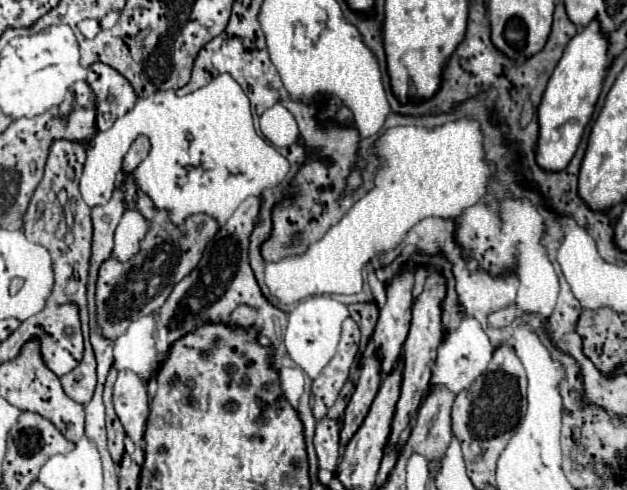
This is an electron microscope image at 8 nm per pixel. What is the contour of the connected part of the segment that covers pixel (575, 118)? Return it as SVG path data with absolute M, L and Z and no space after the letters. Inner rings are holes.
M592 21L588 27L576 33L576 37L564 49L562 59L558 61L548 87L544 91L542 103L538 107L538 139L536 139L536 161L542 169L558 173L566 169L574 157L578 143L582 139L584 127L588 125L598 95L602 91L602 81L608 69L608 39L600 33L598 21Z

